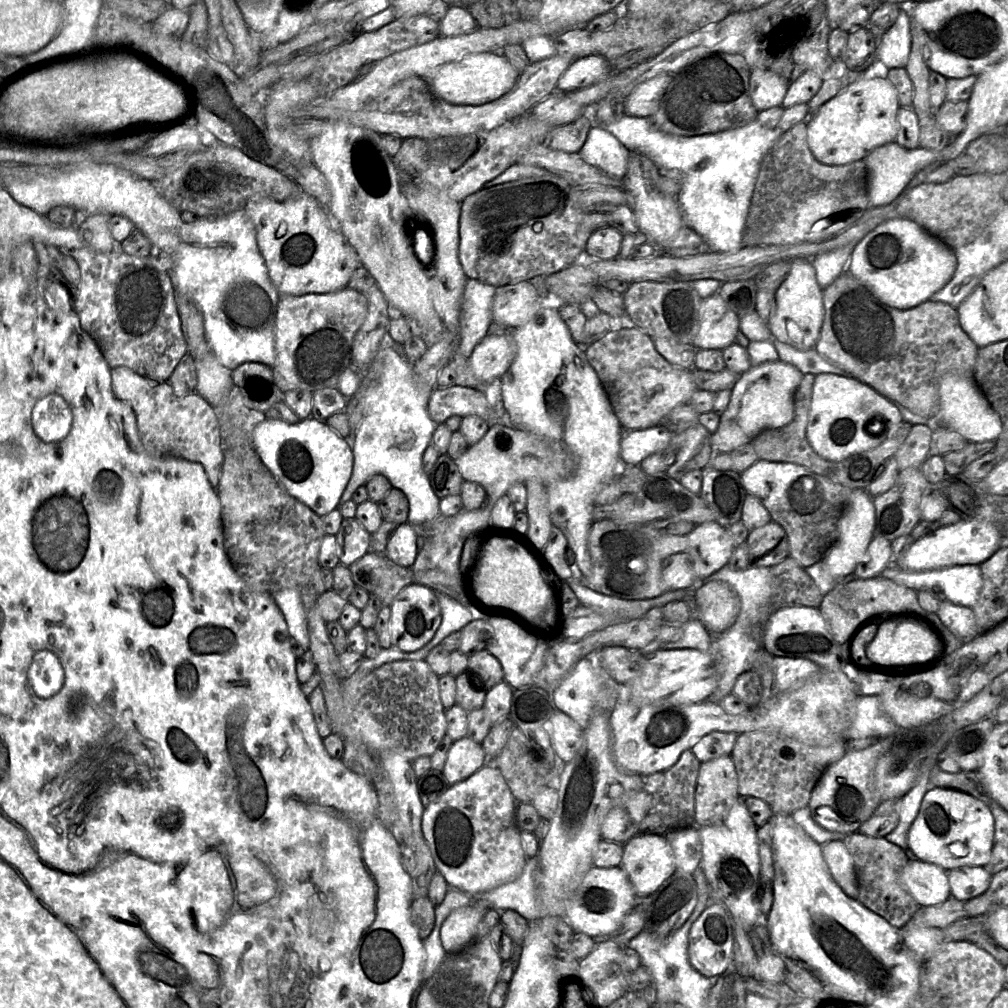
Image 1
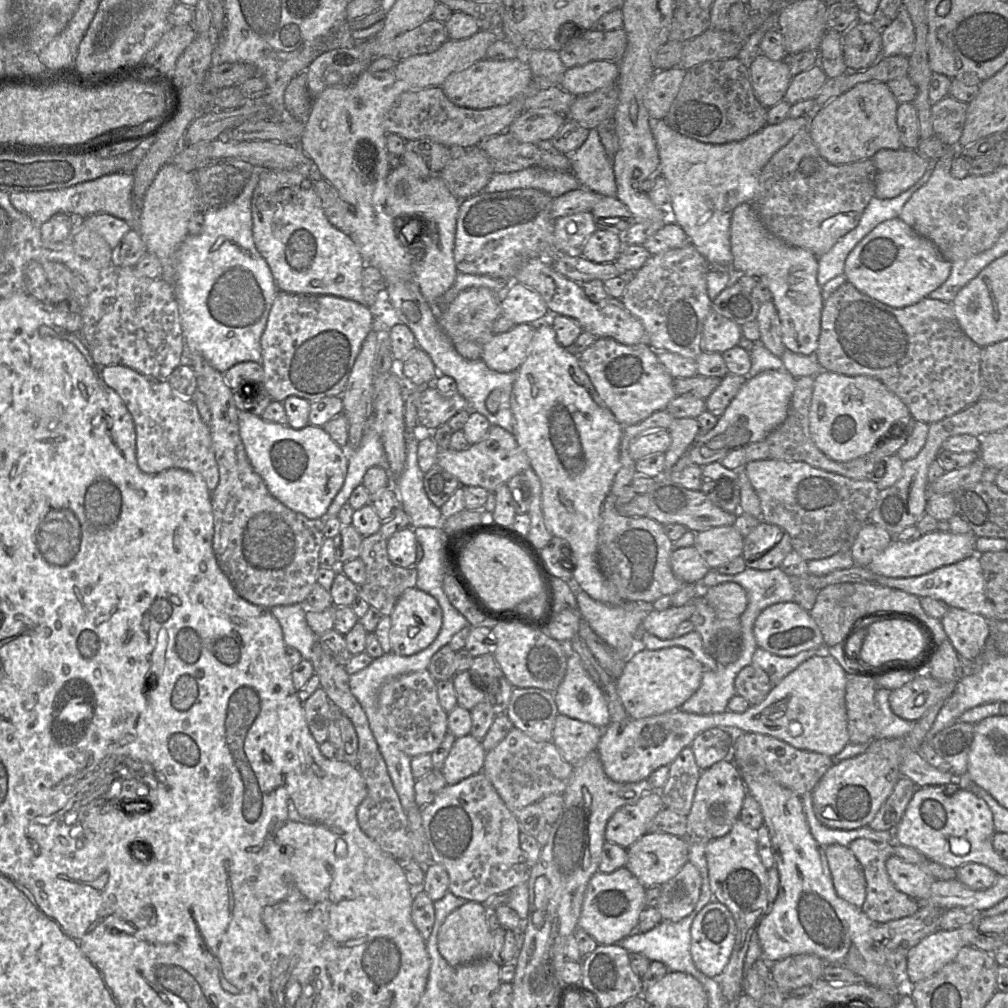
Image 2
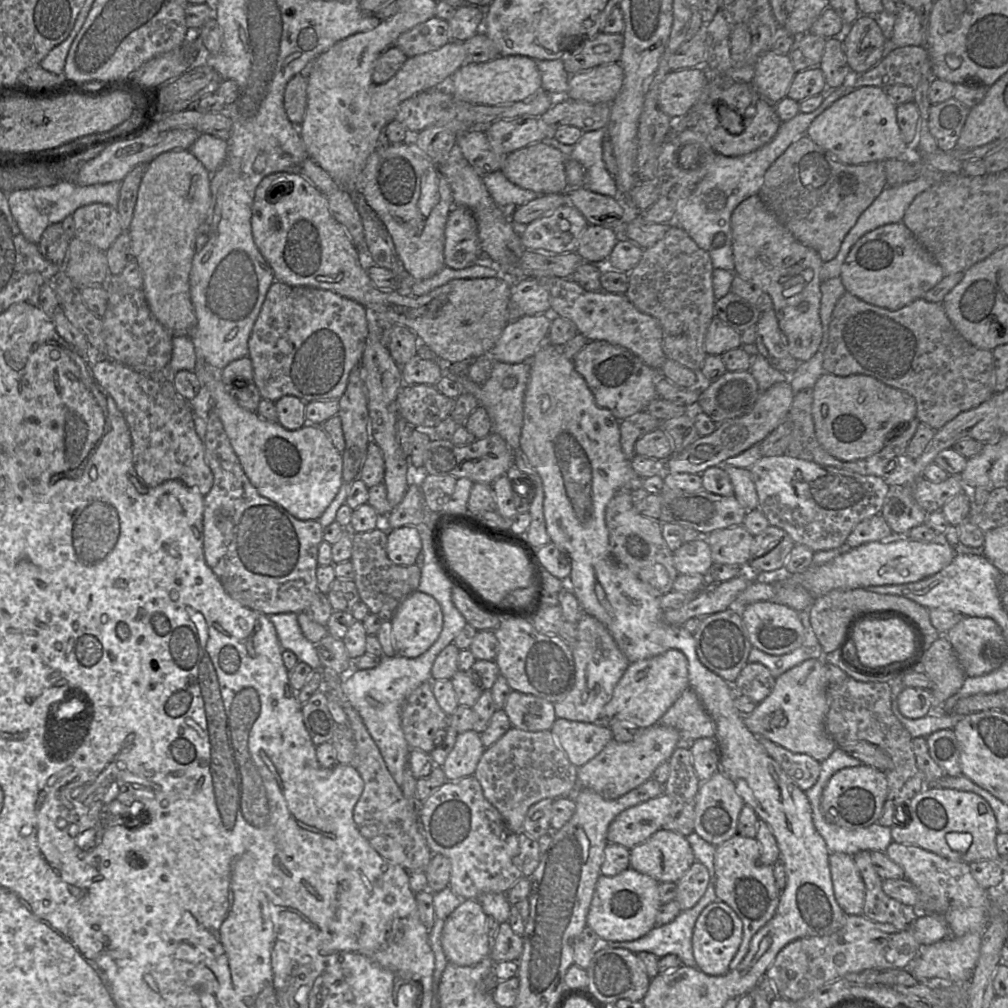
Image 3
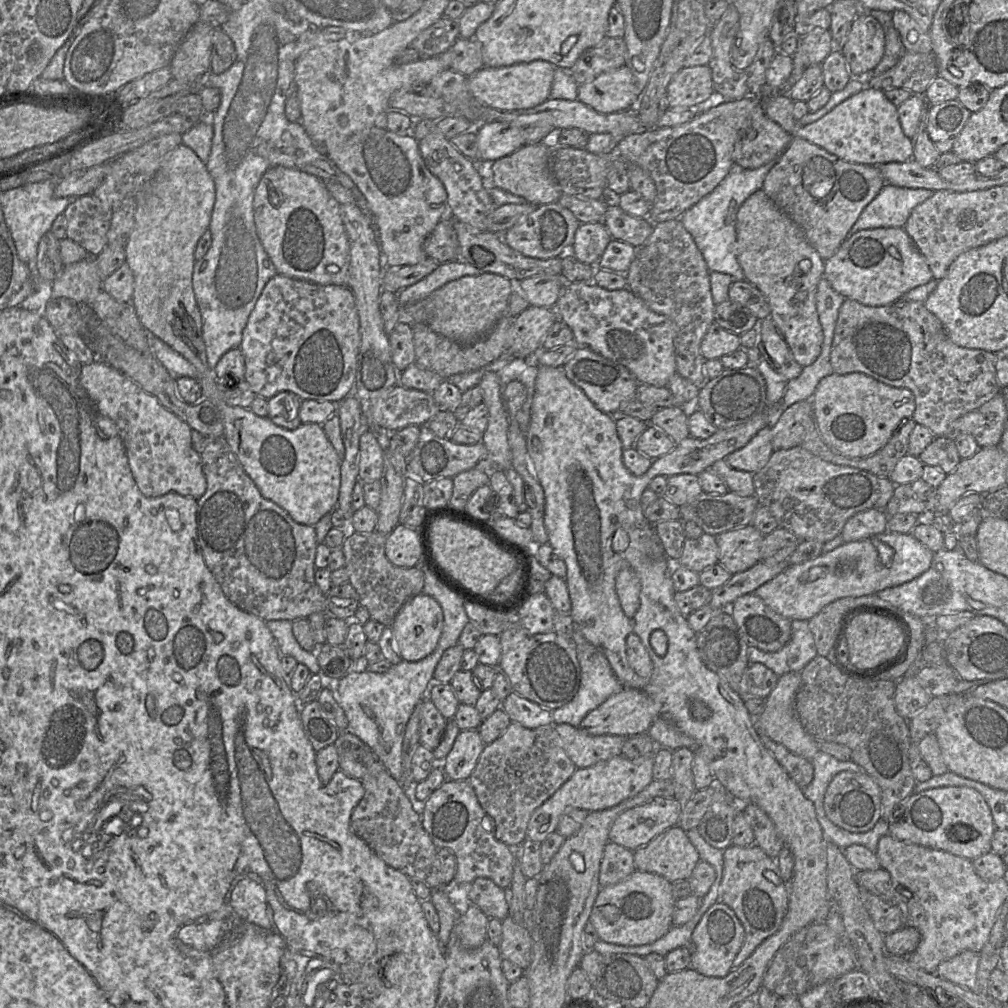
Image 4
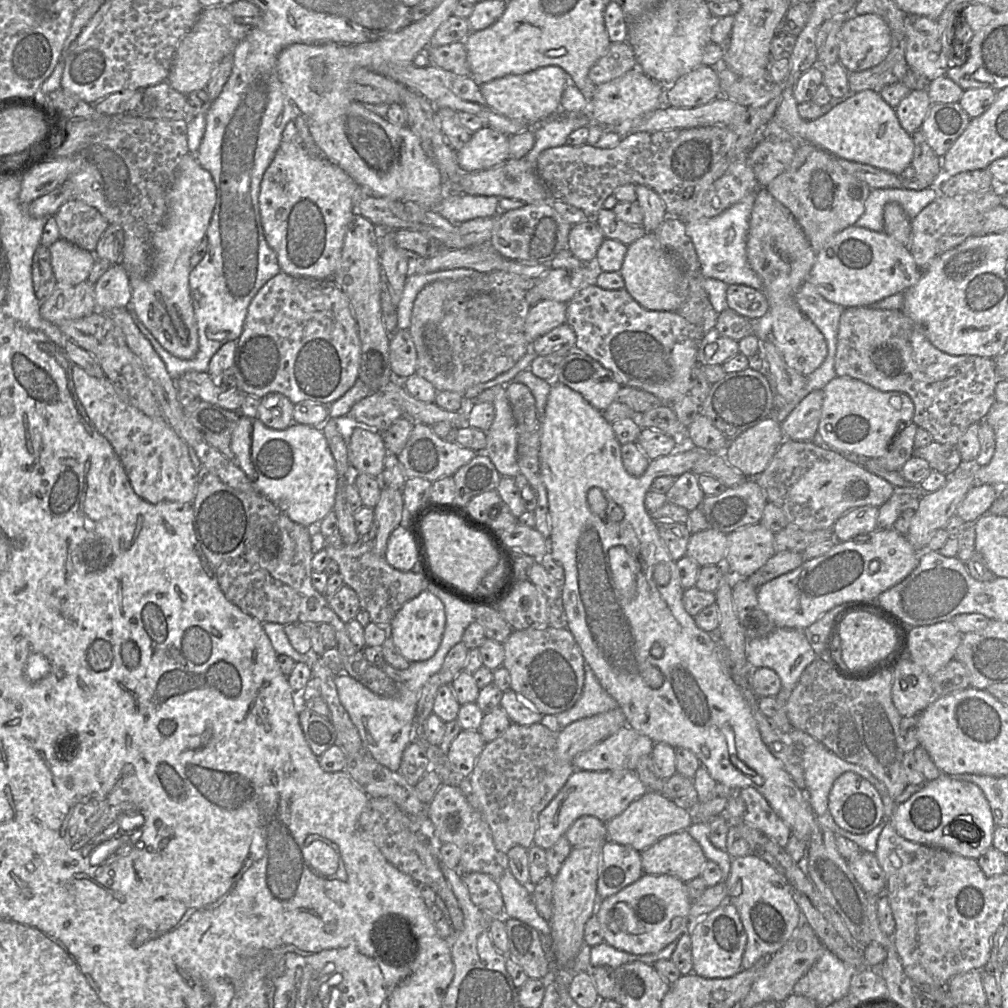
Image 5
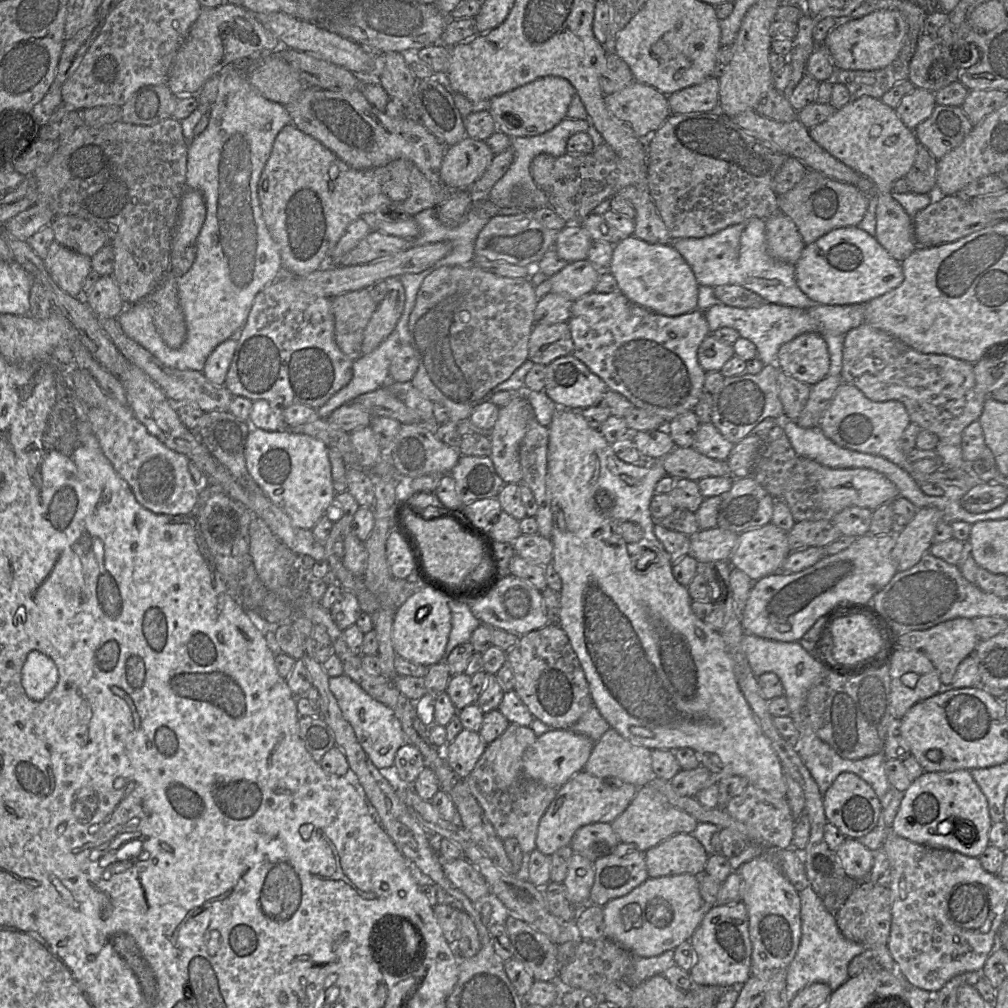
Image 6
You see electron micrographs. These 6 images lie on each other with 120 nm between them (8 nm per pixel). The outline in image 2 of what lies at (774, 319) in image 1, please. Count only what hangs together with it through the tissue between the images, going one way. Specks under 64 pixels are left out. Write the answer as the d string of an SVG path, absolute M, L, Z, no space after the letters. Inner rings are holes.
M752 202L740 204L733 211L730 244L733 273L760 276L766 280L780 319L781 338L786 350L805 356L815 355L824 303L817 283L818 257L772 236L762 224Z

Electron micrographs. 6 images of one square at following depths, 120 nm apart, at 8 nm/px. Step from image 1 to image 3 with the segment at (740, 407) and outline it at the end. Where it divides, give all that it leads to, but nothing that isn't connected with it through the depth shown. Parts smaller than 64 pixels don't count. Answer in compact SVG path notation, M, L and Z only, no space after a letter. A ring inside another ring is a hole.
M789 380L775 383L768 390L759 395L750 412L717 424L717 428L713 433L707 436L698 436L694 442L680 453L674 453L663 461L664 474L701 474L709 467L723 466L726 459L738 455L749 447L760 443L780 423L787 419L793 397L794 393Z

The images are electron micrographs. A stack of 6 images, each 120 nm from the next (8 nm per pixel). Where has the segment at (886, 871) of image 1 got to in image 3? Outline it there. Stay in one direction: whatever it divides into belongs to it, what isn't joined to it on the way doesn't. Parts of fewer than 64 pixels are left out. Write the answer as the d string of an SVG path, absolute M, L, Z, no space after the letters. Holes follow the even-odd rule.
M860 851L852 857L865 885L863 915L875 922L892 924L898 929L909 928L920 913L884 893L883 879L873 868L869 851Z

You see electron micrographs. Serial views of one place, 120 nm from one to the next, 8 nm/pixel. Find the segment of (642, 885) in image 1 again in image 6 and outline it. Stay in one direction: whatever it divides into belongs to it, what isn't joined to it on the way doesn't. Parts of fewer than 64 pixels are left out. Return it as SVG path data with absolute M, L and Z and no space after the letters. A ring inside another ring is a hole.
M690 833L675 834L648 849L644 852L644 856L650 878L674 876L679 874L700 876L705 871L706 862L709 857L702 844Z

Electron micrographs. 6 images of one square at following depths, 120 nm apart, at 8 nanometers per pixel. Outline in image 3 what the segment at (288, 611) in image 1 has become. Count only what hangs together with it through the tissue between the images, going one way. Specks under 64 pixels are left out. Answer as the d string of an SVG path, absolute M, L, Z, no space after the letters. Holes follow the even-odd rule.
M293 612L267 615L274 625L278 639L284 650L292 651L299 661L308 664L313 671L320 671L316 646L302 633L298 623L298 614Z

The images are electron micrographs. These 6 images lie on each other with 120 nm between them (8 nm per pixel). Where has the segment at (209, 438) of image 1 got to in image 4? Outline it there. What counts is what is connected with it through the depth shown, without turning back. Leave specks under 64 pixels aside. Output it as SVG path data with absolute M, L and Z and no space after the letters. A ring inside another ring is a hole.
M96 360L82 366L80 385L96 405L97 411L116 424L132 475L144 496L155 498L175 492L198 500L205 493L207 484L201 455L192 448L192 429L187 423L164 408L155 396L145 392L136 382L102 361Z

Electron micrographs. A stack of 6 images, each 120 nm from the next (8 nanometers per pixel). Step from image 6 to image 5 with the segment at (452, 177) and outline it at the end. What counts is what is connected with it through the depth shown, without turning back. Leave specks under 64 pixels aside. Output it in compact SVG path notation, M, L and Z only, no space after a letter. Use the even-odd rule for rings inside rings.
M484 126L471 134L469 141L456 151L456 156L462 172L495 167L509 158L509 136Z

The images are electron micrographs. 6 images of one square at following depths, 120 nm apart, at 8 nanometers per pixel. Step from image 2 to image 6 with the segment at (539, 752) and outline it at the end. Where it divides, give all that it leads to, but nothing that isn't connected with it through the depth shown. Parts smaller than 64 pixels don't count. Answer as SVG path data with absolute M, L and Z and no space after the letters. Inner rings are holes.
M510 723L502 735L487 744L467 777L471 793L483 808L497 835L502 840L517 839L526 855L536 849L539 822L559 789L534 781L523 771L523 754L536 739L537 736L530 726Z

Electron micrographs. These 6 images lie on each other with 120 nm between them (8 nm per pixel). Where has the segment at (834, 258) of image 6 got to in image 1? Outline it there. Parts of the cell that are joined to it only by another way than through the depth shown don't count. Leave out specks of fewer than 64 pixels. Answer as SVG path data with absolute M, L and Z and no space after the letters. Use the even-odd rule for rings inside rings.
M896 218L879 225L855 246L845 270L869 286L886 304L907 310L941 290L956 268L953 249L915 222Z

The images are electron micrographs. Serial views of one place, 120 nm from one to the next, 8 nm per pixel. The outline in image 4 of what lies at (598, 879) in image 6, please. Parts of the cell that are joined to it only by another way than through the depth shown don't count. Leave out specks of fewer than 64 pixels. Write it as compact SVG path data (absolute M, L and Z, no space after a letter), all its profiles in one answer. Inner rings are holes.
M609 841L604 848L600 865L600 889L623 881L635 870L634 852Z

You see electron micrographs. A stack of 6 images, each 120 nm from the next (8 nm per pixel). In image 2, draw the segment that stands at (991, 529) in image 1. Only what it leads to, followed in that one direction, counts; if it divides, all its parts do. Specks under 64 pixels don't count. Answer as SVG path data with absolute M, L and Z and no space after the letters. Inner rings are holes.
M952 531L934 532L921 536L913 542L902 542L897 539L893 541L868 564L875 574L889 578L909 578L928 574L940 567L957 563L976 554L975 543L977 537L969 532L956 534Z

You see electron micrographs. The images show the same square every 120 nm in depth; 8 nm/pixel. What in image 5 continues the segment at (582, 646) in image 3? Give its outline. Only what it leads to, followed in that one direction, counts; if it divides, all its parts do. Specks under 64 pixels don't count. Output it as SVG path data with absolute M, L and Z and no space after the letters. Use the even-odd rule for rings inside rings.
M586 666L582 694L574 706L556 716L544 715L540 723L557 733L575 721L608 712L616 707L616 700L601 686L592 669Z

